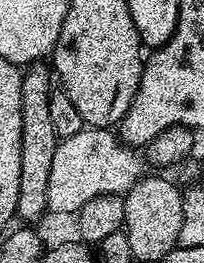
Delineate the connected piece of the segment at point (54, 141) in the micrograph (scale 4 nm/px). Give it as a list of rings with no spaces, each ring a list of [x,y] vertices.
[[[34,64],[29,67],[23,73],[22,76],[22,87],[20,88],[20,120],[22,123],[20,124],[20,196],[18,197],[18,212],[17,217],[19,219],[23,218],[23,223],[26,224],[34,224],[34,221],[37,220],[38,217],[41,216],[42,213],[47,213],[48,207],[46,205],[46,189],[48,188],[48,180],[52,176],[52,156],[56,156],[56,148],[59,144],[59,139],[56,136],[56,128],[52,124],[52,119],[48,117],[48,104],[50,103],[50,95],[52,93],[52,87],[50,87],[50,78],[52,82],[52,70],[49,65],[46,64]]]

